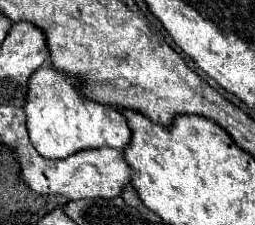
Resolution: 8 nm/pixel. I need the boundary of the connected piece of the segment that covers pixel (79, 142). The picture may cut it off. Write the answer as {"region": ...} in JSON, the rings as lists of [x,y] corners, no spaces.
{"region":[[[40,67],[28,81],[24,103],[26,129],[34,149],[46,159],[64,159],[82,149],[124,149],[130,143],[130,129],[116,107],[94,103],[78,93],[76,79],[56,73],[50,67]]]}

